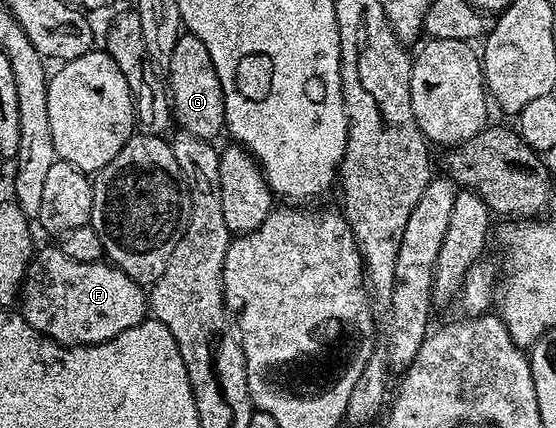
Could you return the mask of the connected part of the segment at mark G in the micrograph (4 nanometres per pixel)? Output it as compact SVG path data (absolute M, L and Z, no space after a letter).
M181 35L175 42L167 75L167 95L176 127L200 140L216 141L216 136L225 128L225 107L219 74L215 74L215 66L211 62L211 54L207 54L207 46L203 46L199 38Z

